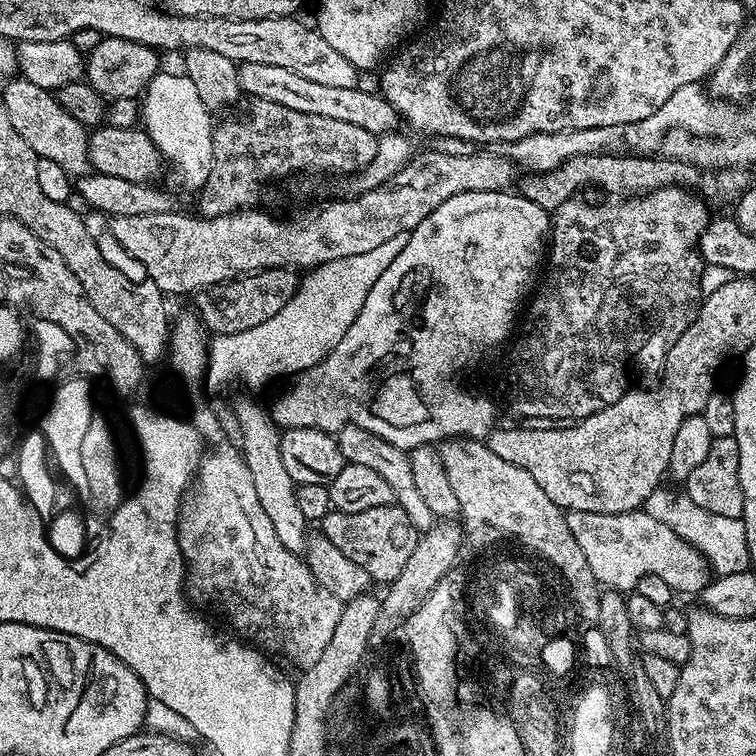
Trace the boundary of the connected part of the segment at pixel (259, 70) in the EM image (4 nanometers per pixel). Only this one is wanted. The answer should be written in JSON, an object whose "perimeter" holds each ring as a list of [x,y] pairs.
{"perimeter":[[[258,62],[241,63],[238,71],[240,88],[245,97],[278,102],[302,114],[322,114],[322,118],[338,118],[338,122],[350,122],[354,126],[362,126],[362,130],[370,130],[377,134],[392,134],[397,131],[396,111],[383,95],[345,87],[322,86],[321,83],[302,78],[302,75],[296,74],[294,70],[282,69],[281,66],[260,65]]]}

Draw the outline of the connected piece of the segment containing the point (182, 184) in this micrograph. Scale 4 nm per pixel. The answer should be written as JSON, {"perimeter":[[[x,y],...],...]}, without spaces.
{"perimeter":[[[160,70],[149,82],[142,93],[142,128],[154,141],[163,159],[172,160],[175,187],[199,190],[204,187],[212,165],[213,113],[206,102],[198,98],[198,90],[188,75],[179,75]]]}

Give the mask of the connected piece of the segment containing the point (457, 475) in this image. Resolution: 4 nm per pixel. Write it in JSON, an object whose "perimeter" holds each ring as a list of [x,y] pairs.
{"perimeter":[[[452,437],[443,441],[438,451],[459,502],[461,517],[470,521],[464,526],[467,535],[468,532],[472,536],[480,534],[484,546],[502,540],[516,540],[526,546],[527,551],[540,550],[558,564],[562,564],[560,558],[564,558],[564,554],[560,554],[560,544],[566,544],[566,566],[584,564],[585,560],[580,560],[582,548],[570,533],[565,511],[551,502],[528,471],[503,461],[487,443],[476,438]]]}

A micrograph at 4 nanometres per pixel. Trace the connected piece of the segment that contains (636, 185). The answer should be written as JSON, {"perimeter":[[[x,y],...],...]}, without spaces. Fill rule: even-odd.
{"perimeter":[[[578,154],[562,166],[549,172],[528,174],[519,181],[519,195],[525,196],[530,202],[538,206],[553,210],[568,199],[581,195],[583,188],[601,188],[608,196],[632,196],[640,198],[651,194],[660,188],[673,186],[685,190],[696,190],[700,187],[699,195],[705,201],[730,200],[735,201],[741,193],[748,190],[750,185],[749,174],[743,167],[726,167],[711,171],[697,168],[686,161],[657,158],[652,154]]]}

